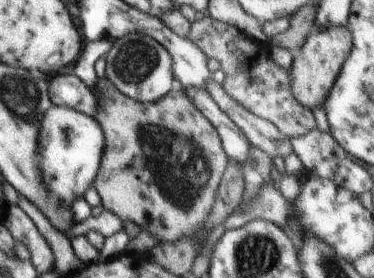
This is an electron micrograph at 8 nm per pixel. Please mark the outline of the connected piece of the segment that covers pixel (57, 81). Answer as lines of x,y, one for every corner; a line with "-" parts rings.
73,74
53,76
48,82
48,96
53,105
79,110
89,117
96,114
96,96

